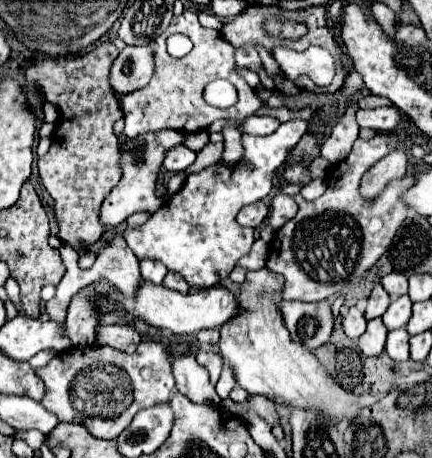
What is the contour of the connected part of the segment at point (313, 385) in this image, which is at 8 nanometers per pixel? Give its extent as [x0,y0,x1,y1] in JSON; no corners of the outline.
[213,268,359,420]

